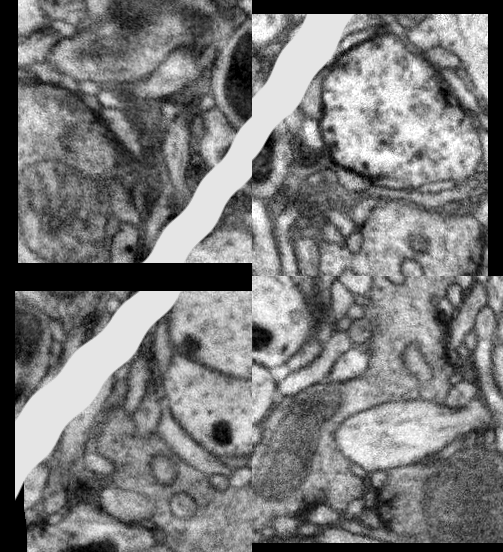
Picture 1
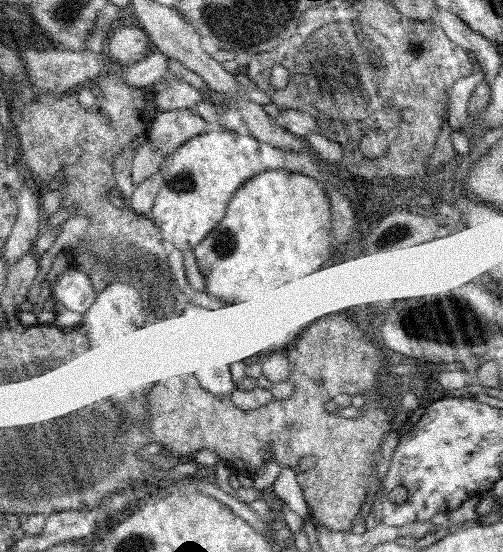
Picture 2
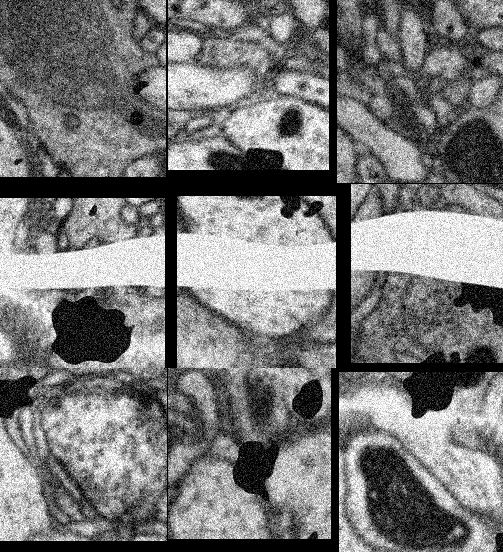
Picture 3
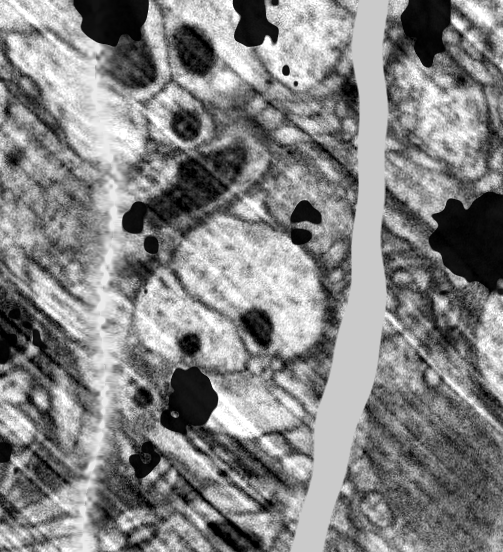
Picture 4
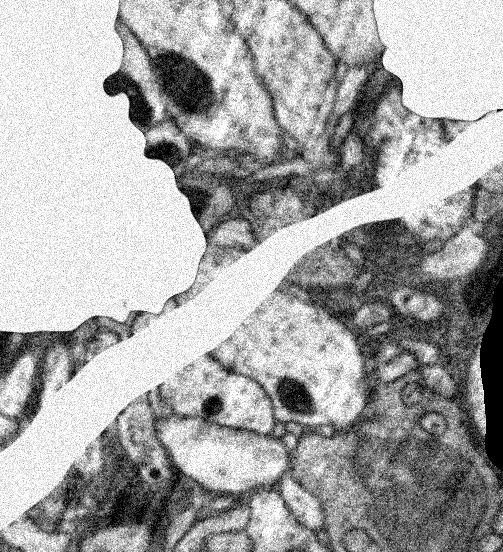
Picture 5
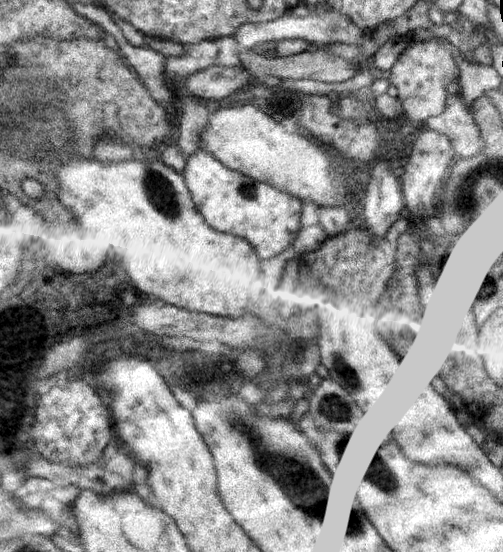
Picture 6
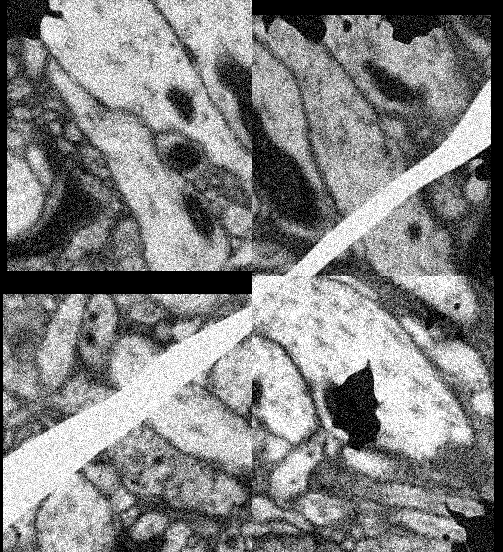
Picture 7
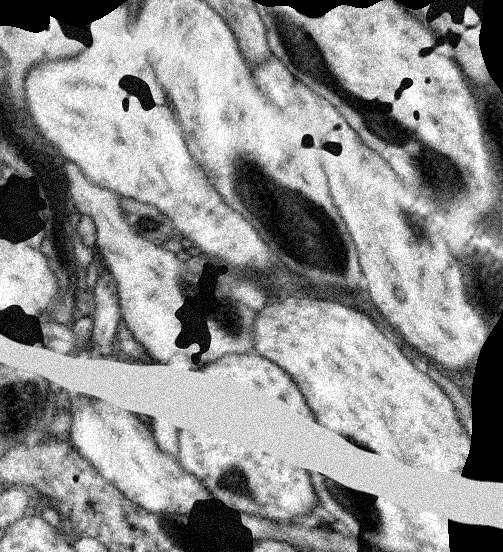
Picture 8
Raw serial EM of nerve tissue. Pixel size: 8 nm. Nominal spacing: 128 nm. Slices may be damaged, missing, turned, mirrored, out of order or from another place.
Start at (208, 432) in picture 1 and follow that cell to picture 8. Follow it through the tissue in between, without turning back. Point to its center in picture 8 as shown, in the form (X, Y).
(246, 462)

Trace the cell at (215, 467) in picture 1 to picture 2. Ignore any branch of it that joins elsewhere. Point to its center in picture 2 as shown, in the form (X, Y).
(169, 131)

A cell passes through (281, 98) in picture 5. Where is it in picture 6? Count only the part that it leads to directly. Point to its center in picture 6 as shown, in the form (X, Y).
(150, 421)

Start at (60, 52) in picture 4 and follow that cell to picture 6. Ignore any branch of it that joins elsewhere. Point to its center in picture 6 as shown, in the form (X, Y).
(423, 426)

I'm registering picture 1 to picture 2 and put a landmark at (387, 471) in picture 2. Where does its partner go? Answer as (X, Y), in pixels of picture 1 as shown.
(417, 182)

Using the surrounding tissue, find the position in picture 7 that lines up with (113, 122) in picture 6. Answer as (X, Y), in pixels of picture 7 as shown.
(373, 470)

